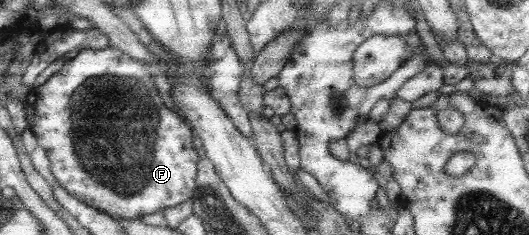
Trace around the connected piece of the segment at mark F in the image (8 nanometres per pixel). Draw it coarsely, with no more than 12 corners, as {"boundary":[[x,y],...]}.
{"boundary":[[83,49],[21,102],[109,216],[193,195],[191,129],[139,61]]}

